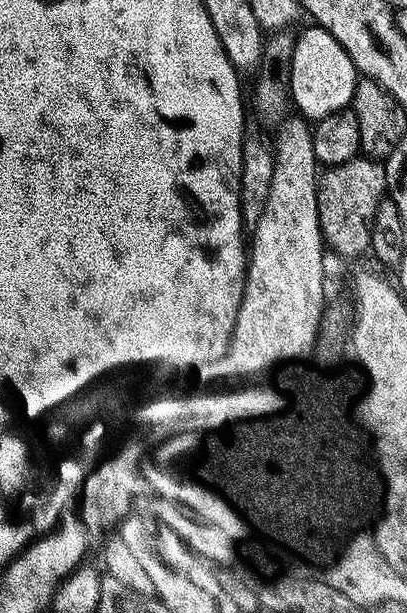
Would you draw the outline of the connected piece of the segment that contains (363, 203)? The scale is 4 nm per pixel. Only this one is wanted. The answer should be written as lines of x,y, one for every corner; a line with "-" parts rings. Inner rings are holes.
355,158
335,168
326,168
318,181
318,217
322,238
342,256
358,256
370,246
370,231
376,210
386,196
386,170
377,160

